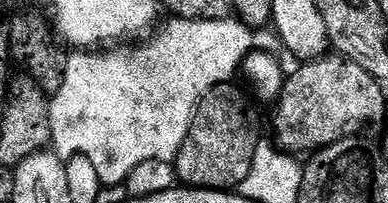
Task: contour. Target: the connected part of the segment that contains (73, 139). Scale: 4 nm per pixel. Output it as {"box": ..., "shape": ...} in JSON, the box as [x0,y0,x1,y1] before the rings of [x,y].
{"box":[50,16,256,187],"shape":[[[233,16],[225,17],[222,21],[189,21],[183,17],[174,17],[151,41],[146,41],[143,45],[136,46],[135,49],[114,47],[109,51],[71,52],[66,58],[66,70],[62,76],[60,91],[56,91],[50,97],[50,139],[53,152],[63,159],[72,157],[88,159],[92,163],[92,167],[96,167],[96,175],[100,175],[103,186],[106,187],[110,187],[110,185],[121,186],[128,179],[128,175],[132,175],[132,171],[136,171],[136,167],[140,167],[140,163],[148,163],[149,161],[173,162],[188,135],[194,112],[198,104],[202,102],[202,96],[212,87],[233,82],[234,76],[236,78],[239,76],[242,60],[248,54],[255,52],[254,37],[256,37],[255,30]]]}

